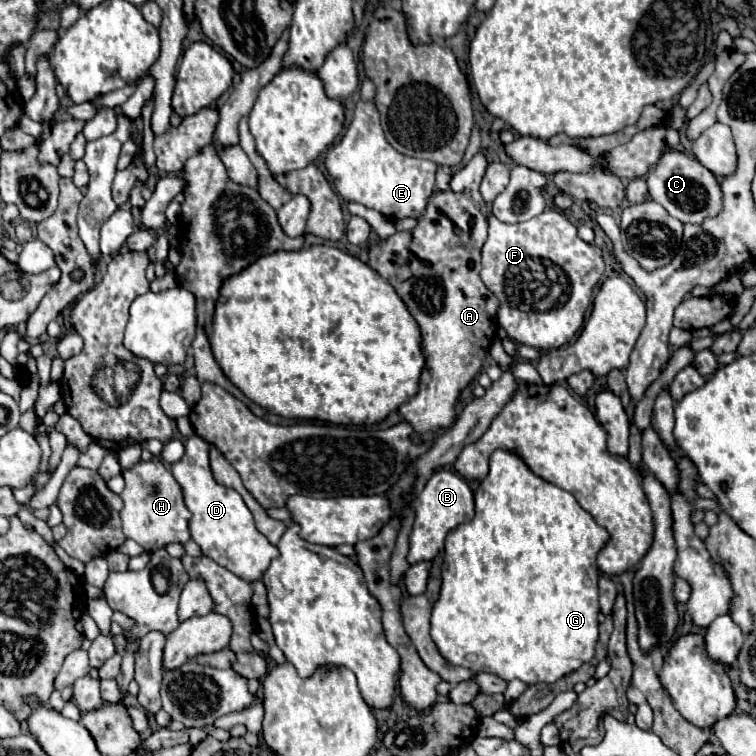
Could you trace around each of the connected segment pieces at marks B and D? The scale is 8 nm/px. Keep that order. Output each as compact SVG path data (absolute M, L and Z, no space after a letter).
M436 471L424 491L418 495L414 507L414 527L410 533L410 551L408 551L408 563L420 563L420 561L432 561L442 549L444 549L444 539L448 531L458 527L460 523L468 523L474 517L474 495L466 481L452 471Z
M192 435L184 441L184 445L186 445L186 453L178 463L172 465L172 475L180 483L184 491L186 507L192 513L192 519L188 525L192 539L200 545L202 555L226 567L240 579L248 583L262 579L270 561L278 557L278 549L256 529L252 513L248 511L242 497L236 491L226 489L214 481L210 463L208 463L210 443L200 439L198 435Z

